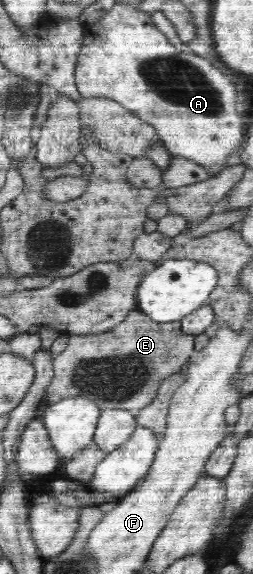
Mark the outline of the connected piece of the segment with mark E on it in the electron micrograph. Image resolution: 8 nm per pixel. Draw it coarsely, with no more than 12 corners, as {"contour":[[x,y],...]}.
{"contour":[[132,310],[68,335],[46,401],[142,409],[190,361],[180,322]]}

